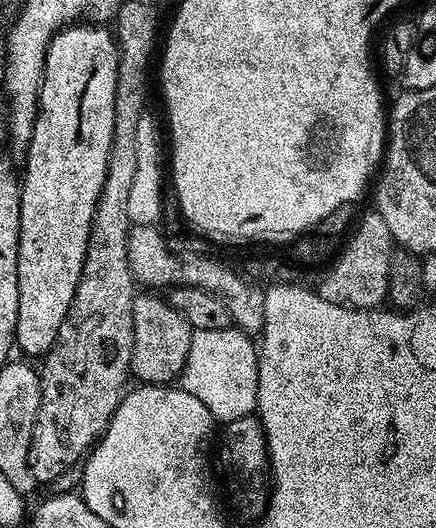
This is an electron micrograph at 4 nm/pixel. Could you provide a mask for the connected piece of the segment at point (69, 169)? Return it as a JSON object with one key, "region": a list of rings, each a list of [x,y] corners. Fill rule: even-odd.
{"region":[[[78,21],[67,25],[56,32],[46,50],[42,88],[38,94],[38,116],[32,129],[30,144],[26,146],[26,172],[20,175],[22,196],[20,197],[20,241],[18,242],[18,316],[16,317],[17,350],[26,355],[45,356],[50,346],[56,341],[56,333],[68,313],[68,305],[72,305],[72,297],[76,293],[76,285],[80,281],[80,269],[84,269],[84,253],[88,249],[88,233],[90,222],[96,213],[96,201],[100,201],[100,193],[104,189],[104,177],[108,173],[108,157],[114,136],[114,110],[116,109],[116,77],[118,76],[118,45],[115,36],[106,25],[95,25],[90,21]]]}

